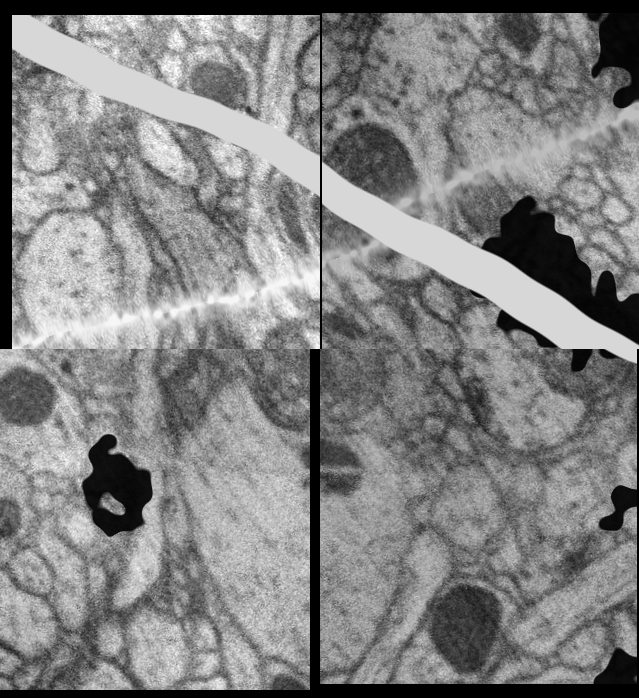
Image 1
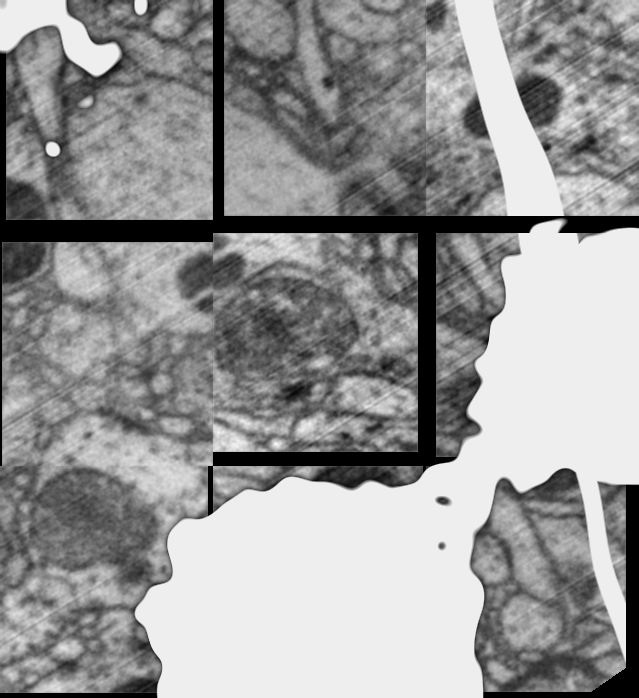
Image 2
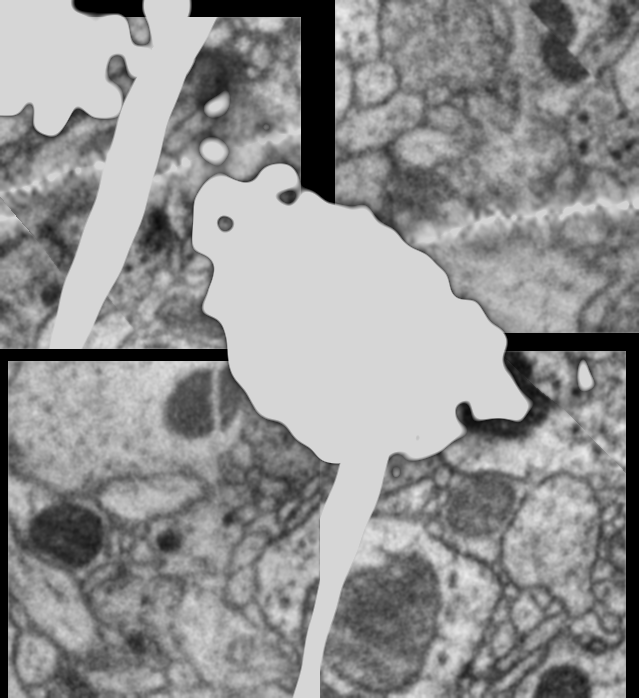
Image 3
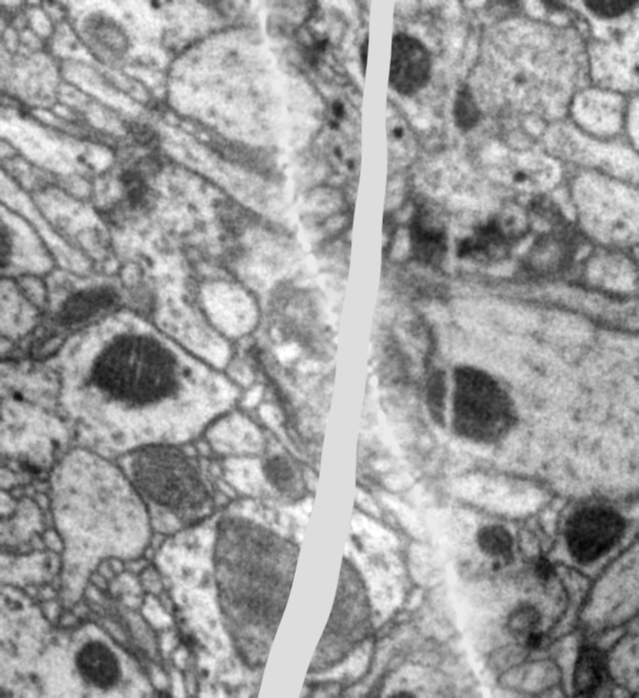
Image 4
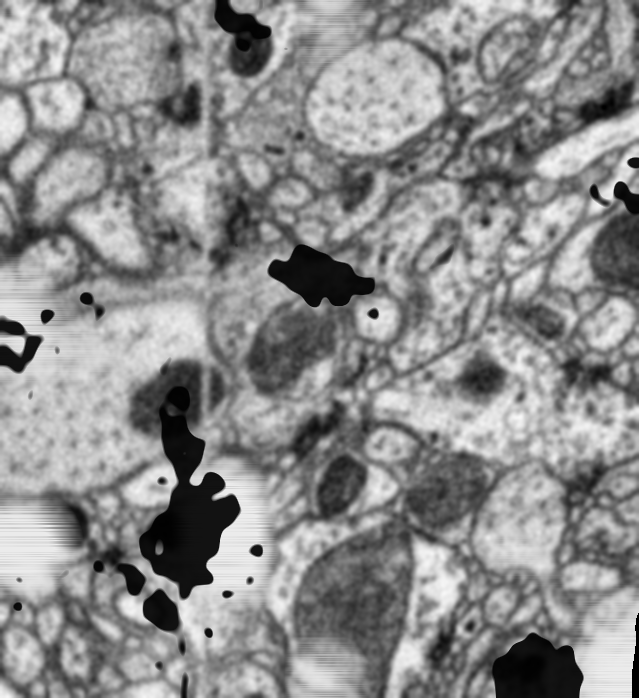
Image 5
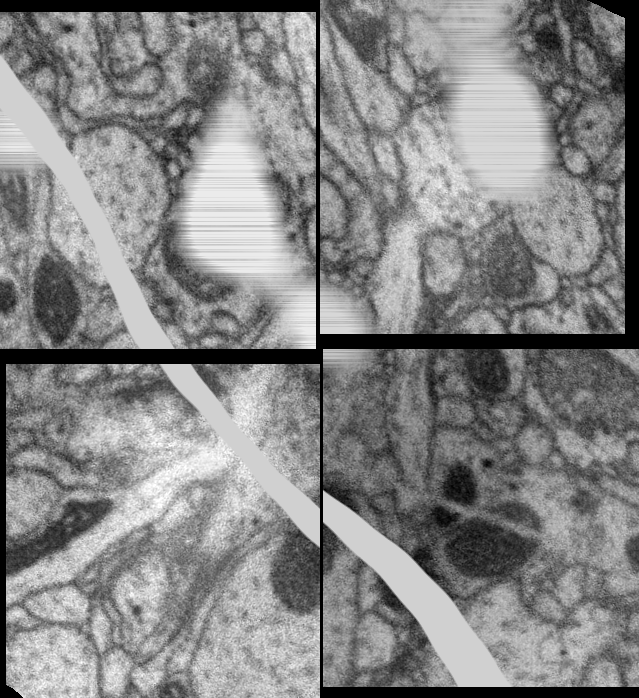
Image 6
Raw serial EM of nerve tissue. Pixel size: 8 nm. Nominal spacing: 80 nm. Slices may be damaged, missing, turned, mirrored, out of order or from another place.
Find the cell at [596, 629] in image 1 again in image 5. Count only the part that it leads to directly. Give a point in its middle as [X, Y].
[20, 657]

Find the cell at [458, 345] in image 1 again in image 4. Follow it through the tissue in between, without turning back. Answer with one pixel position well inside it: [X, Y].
[233, 435]

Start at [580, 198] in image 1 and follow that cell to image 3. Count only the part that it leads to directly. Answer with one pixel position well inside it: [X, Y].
[526, 614]

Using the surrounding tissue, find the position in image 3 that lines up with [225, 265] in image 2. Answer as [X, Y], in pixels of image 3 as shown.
[227, 382]

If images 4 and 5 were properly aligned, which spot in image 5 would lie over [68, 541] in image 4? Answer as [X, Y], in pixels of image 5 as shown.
[555, 551]

